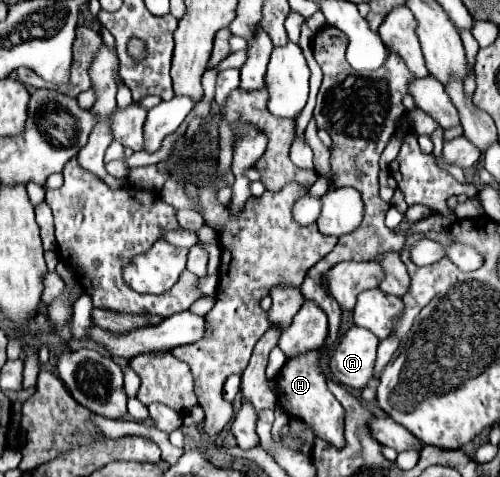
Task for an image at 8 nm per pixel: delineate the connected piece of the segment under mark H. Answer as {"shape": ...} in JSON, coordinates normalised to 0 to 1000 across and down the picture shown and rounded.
{"shape":[[[636,734],[612,738],[588,755],[576,755],[560,780],[556,792],[556,818],[560,818],[560,851],[572,868],[584,868],[612,889],[620,889],[636,918],[656,922],[664,935],[684,939],[688,935],[688,860],[684,847],[668,834],[668,826],[656,818],[652,792],[644,788],[636,771]]]}

